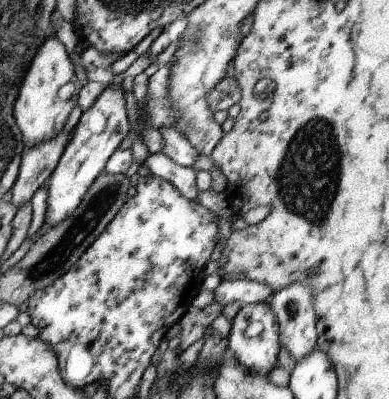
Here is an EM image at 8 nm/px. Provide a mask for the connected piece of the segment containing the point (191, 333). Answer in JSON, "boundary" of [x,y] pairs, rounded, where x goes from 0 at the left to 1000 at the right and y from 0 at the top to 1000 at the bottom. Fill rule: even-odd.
{"boundary":[[[555,754],[517,774],[501,772],[501,767],[488,769],[460,807],[468,820],[465,852],[460,852],[465,877],[476,880],[486,867],[496,867],[506,852],[517,852],[532,817],[540,817],[553,797],[568,792],[573,772]]]}

